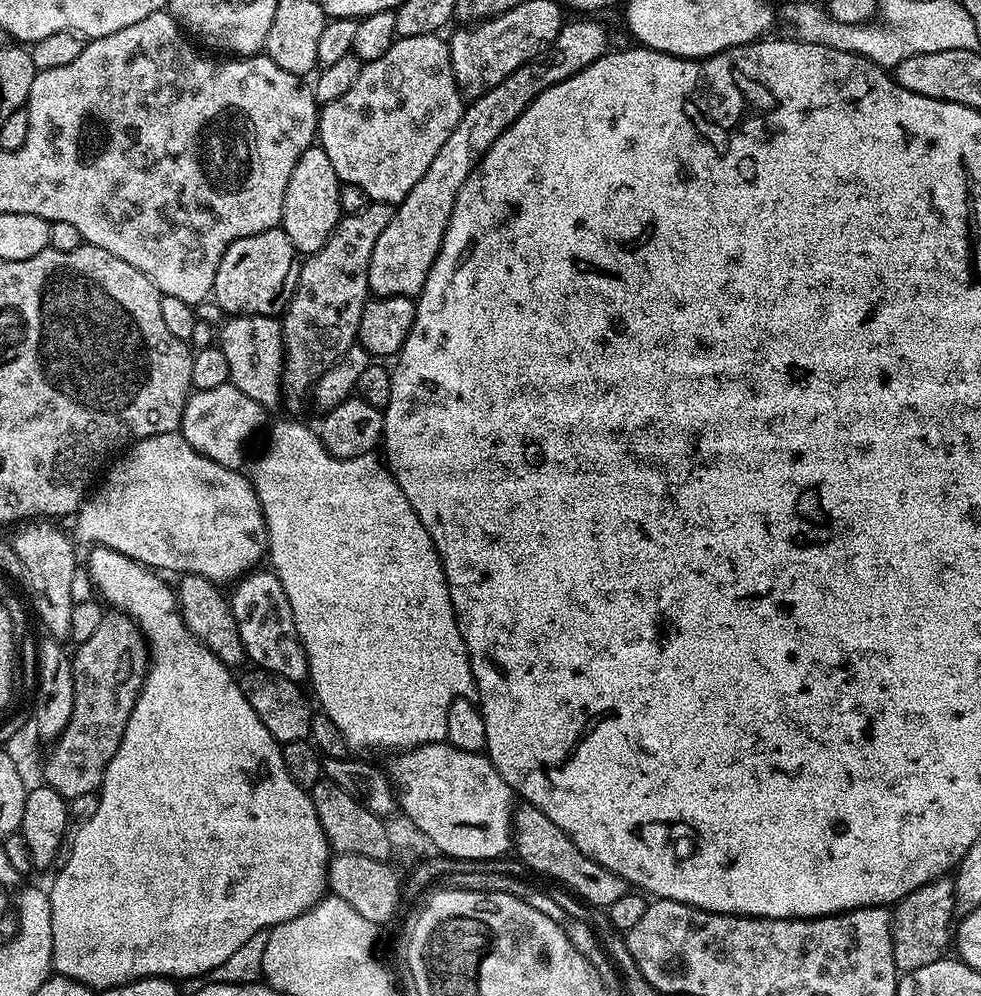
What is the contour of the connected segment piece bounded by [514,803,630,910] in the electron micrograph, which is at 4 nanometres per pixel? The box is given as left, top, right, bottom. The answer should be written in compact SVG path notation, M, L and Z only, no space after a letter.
M521 803L514 812L514 852L520 855L520 860L532 872L540 876L549 876L560 884L565 884L572 892L577 892L586 905L607 910L611 904L618 902L628 891L630 885L618 874L606 870L594 858L586 858L578 846L542 810L533 804Z

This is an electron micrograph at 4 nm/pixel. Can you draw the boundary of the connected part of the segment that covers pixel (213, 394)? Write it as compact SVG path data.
M227 383L214 386L214 390L193 391L184 407L178 431L198 454L227 468L240 470L245 467L243 464L248 456L248 443L259 430L264 416L266 410L261 404Z

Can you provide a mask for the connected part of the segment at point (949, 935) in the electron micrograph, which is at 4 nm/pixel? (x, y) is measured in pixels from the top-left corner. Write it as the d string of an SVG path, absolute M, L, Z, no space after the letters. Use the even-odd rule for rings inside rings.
M945 874L918 886L910 894L896 901L891 909L892 945L894 962L901 973L918 970L918 966L930 966L930 962L945 959L950 941L954 936L954 913L956 912L956 881Z

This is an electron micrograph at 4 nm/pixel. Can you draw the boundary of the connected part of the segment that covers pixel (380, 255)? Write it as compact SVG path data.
M596 18L576 19L580 20L569 19L565 22L560 27L558 38L554 38L554 42L544 51L518 66L518 70L498 82L494 90L475 97L465 107L454 134L446 138L442 150L438 150L434 162L430 162L430 170L422 174L422 182L418 182L418 186L406 194L401 204L395 205L390 226L386 226L378 242L374 242L374 254L370 254L368 271L368 287L373 297L419 297L440 252L458 190L462 190L466 178L488 153L492 143L519 118L530 102L534 102L534 98L538 98L538 94L542 94L542 90L586 70L586 66L609 51L608 32Z

